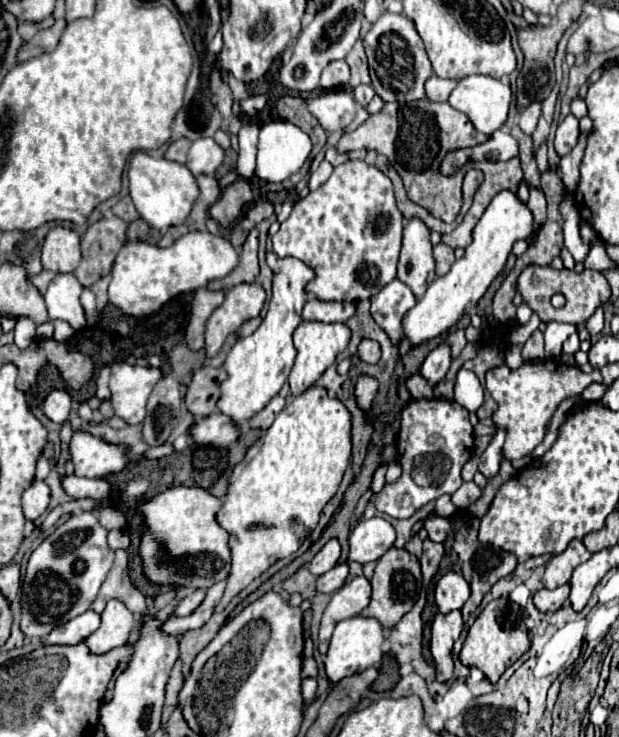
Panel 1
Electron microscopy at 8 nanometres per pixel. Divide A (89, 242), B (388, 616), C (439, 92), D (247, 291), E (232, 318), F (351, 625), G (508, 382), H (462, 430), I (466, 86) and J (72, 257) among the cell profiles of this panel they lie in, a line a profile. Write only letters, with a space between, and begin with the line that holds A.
A
B
C
D E
F
G
H
I
J

